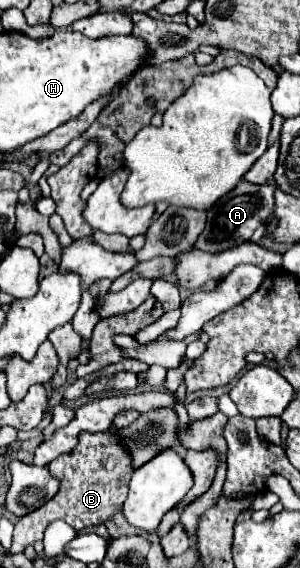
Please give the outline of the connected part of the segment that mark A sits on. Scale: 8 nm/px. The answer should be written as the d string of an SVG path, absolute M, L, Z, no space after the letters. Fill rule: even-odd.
M242 180L234 188L234 192L228 192L226 196L222 196L222 200L218 200L218 204L214 204L214 208L210 208L206 232L202 232L202 236L196 240L194 248L200 248L204 252L222 252L226 248L232 248L236 244L250 240L254 230L270 218L270 214L274 210L274 192L276 190L278 190L276 182L252 184L252 182Z

